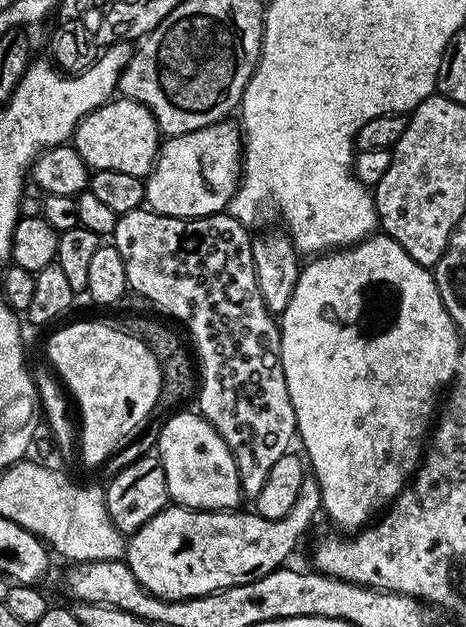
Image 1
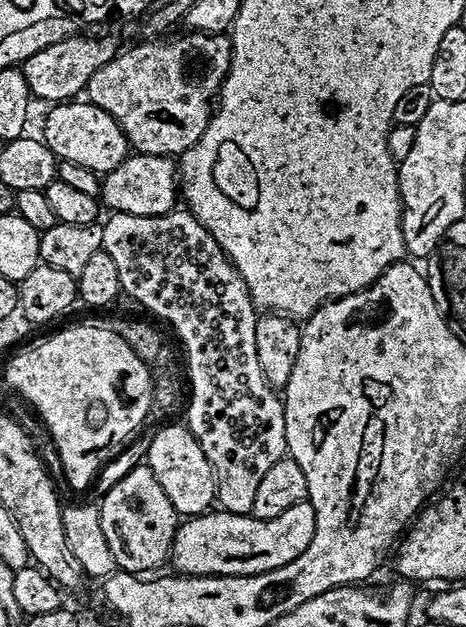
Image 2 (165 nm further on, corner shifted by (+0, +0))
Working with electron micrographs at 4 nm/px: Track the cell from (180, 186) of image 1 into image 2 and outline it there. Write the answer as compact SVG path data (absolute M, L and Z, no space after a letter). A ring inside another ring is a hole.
M130 154L101 181L101 203L112 212L139 216L161 216L173 211L172 199L178 196L178 164L173 157L158 154Z

